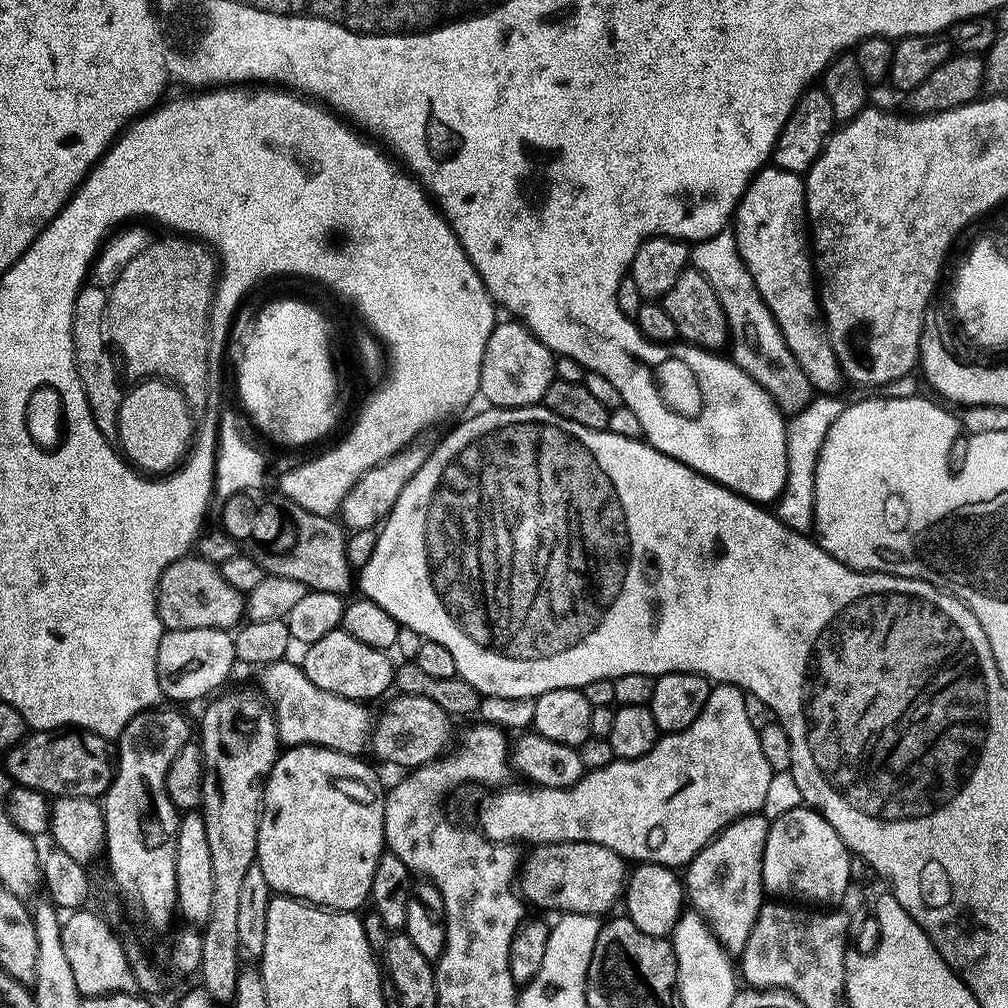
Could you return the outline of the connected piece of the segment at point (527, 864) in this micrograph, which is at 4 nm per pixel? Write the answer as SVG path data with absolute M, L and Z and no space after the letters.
M562 842L542 844L529 852L532 853L525 860L523 857L518 872L518 888L529 905L556 907L560 914L577 912L603 917L621 899L626 876L623 871L620 873L622 857L614 850L594 842Z

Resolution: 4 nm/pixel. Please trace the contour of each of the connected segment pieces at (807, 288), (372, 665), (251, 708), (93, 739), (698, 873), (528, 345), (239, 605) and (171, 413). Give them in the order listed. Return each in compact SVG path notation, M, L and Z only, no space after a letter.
M765 166L752 177L734 213L734 231L740 257L746 262L776 320L786 345L805 371L817 393L836 394L846 377L826 335L817 289L814 287L814 260L806 239L804 182L797 173Z
M343 630L328 632L318 642L307 645L303 649L302 667L306 678L314 682L314 686L322 686L322 690L330 690L330 694L338 694L342 698L373 702L387 688L393 687L394 661L383 648L366 646L366 642L358 642Z
M244 688L241 692L225 691L225 696L217 695L215 698L207 701L208 709L204 712L204 717L198 724L198 743L200 753L204 755L204 777L202 778L202 798L200 799L200 808L206 822L206 842L210 842L210 867L214 870L214 902L210 906L210 918L202 926L202 958L198 969L199 983L203 989L208 991L213 999L217 1002L231 1001L236 992L236 979L242 971L242 957L240 954L240 943L238 942L238 897L242 890L242 878L246 876L246 870L252 864L256 863L256 839L258 838L258 826L260 825L260 809L262 807L262 789L264 781L268 778L268 771L272 769L272 763L275 762L278 753L281 751L280 735L276 729L276 717L265 697L259 691L251 692L250 689Z
M65 726L55 730L36 730L9 748L2 767L19 787L33 788L57 796L103 797L114 771L114 748L104 736L85 728Z
M763 814L744 816L724 829L710 841L705 848L686 865L682 883L686 889L686 900L697 912L710 931L718 938L724 951L733 958L738 958L746 946L746 938L750 938L750 930L754 930L754 922L758 918L760 908L766 903L766 891L763 884L763 851L766 850L769 819Z
M515 318L504 319L497 323L490 334L486 342L486 354L482 354L479 395L485 396L487 403L494 408L530 408L539 405L556 375L556 356L525 324Z
M199 554L181 556L160 575L156 587L156 609L165 629L223 628L232 630L245 619L246 596L226 582L219 567Z
M146 378L139 381L130 392L123 395L119 407L117 420L117 441L123 455L137 468L148 474L164 474L171 471L185 457L191 445L194 428L192 432L192 411L188 402L179 388L162 378Z

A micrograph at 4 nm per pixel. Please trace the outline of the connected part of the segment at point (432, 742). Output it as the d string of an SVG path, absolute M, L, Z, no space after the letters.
M401 694L394 696L375 717L370 741L371 755L376 755L388 764L397 764L398 767L404 768L400 770L411 770L421 768L429 760L436 760L449 751L453 743L453 717L430 698Z

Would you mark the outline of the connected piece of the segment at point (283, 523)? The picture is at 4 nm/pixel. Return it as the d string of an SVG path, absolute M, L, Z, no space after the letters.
M264 490L252 491L252 526L248 534L240 534L239 543L243 551L252 559L257 560L267 575L294 578L296 582L302 582L305 589L314 592L344 594L351 584L353 587L354 569L347 561L345 529L331 516L314 514L298 506L298 502L288 499L283 494L267 496L265 492Z

